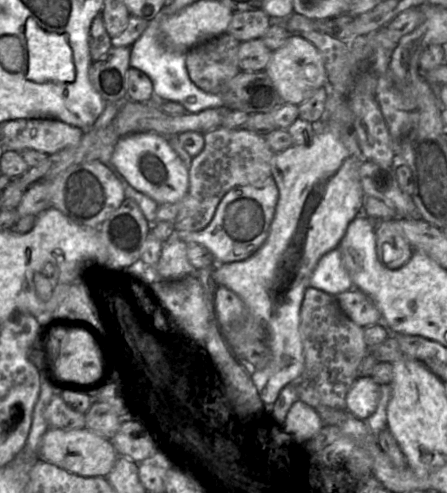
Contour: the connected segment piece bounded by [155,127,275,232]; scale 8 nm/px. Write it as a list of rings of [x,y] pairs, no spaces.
[[[218,127],[204,133],[204,148],[193,157],[189,167],[189,188],[178,202],[160,204],[156,221],[170,223],[175,231],[196,232],[203,230],[212,220],[224,195],[237,186],[262,187],[272,177],[275,153],[264,136],[246,129],[235,130]]]

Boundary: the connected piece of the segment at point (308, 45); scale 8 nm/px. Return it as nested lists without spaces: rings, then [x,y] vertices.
[[[292,34],[286,43],[273,51],[265,68],[283,103],[299,106],[327,84],[325,63],[320,51],[308,40]]]

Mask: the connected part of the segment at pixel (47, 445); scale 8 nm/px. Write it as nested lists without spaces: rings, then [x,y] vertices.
[[[49,427],[42,438],[39,456],[40,459],[82,477],[107,477],[119,457],[110,439],[86,428],[62,430],[53,427]]]

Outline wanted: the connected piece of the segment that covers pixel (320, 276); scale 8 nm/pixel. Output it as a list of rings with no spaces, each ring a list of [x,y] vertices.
[[[338,248],[326,253],[319,260],[311,275],[310,287],[333,296],[354,288],[348,272],[342,264]]]

